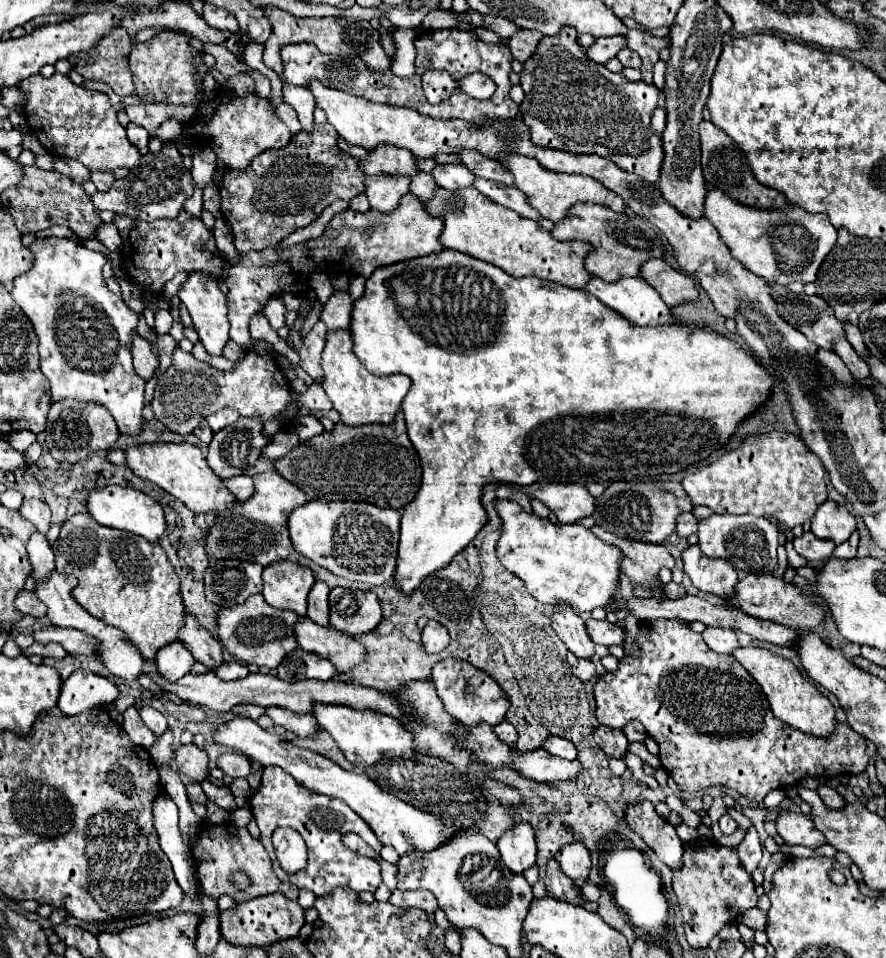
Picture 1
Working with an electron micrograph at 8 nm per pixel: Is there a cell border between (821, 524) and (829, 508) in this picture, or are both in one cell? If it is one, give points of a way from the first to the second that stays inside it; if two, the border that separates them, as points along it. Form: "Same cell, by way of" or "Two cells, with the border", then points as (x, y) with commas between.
Same cell, by way of (824, 515)

